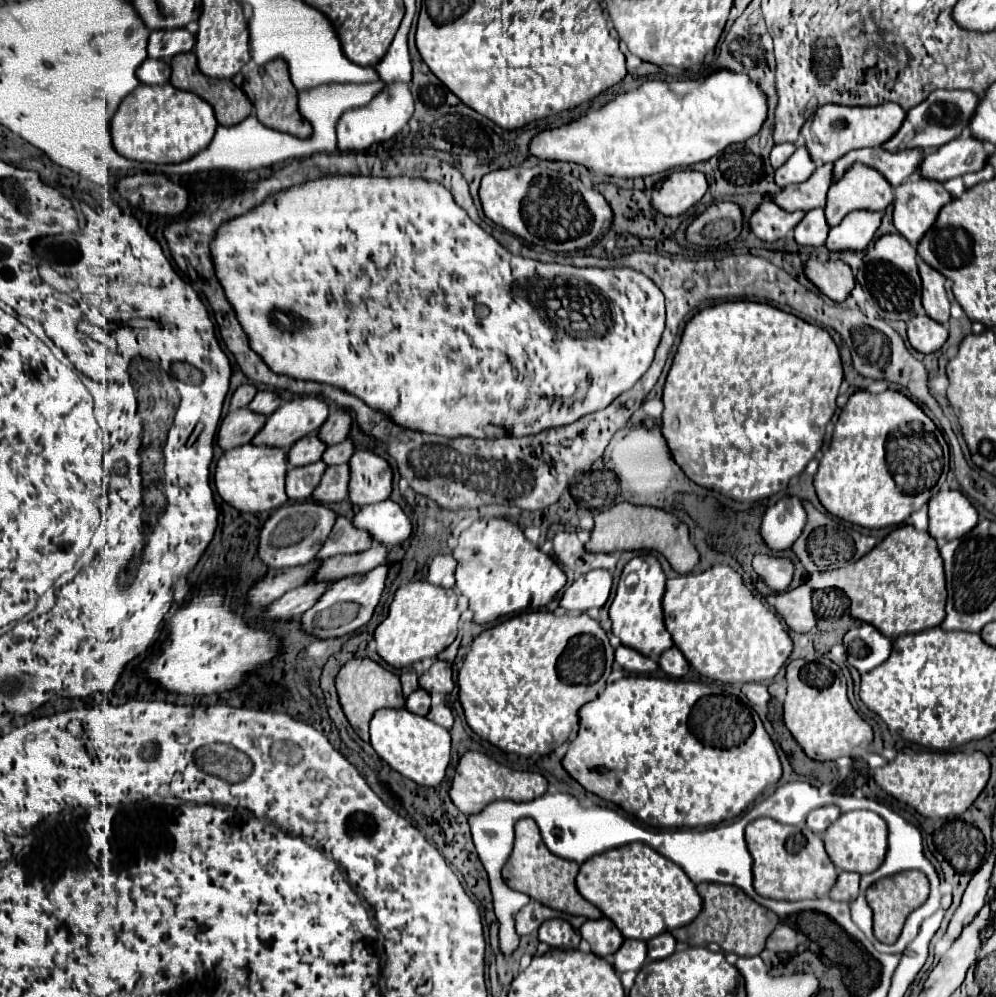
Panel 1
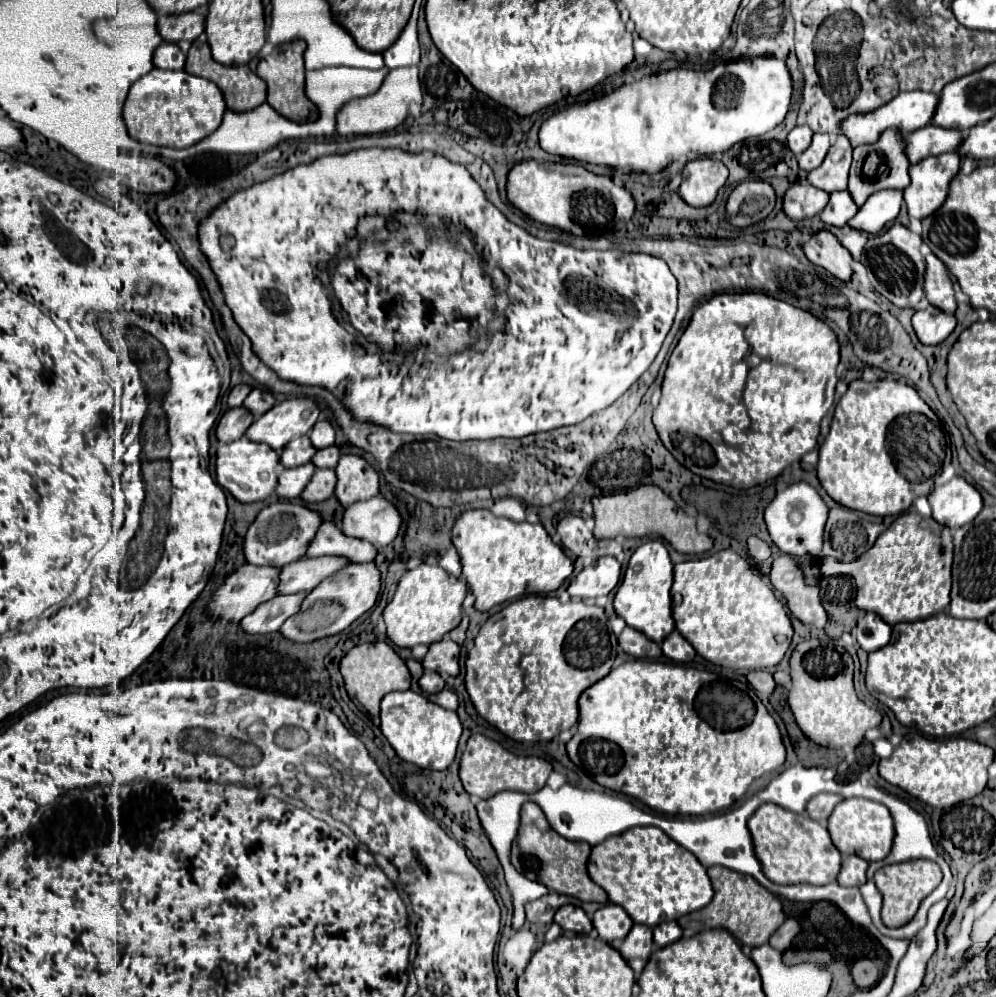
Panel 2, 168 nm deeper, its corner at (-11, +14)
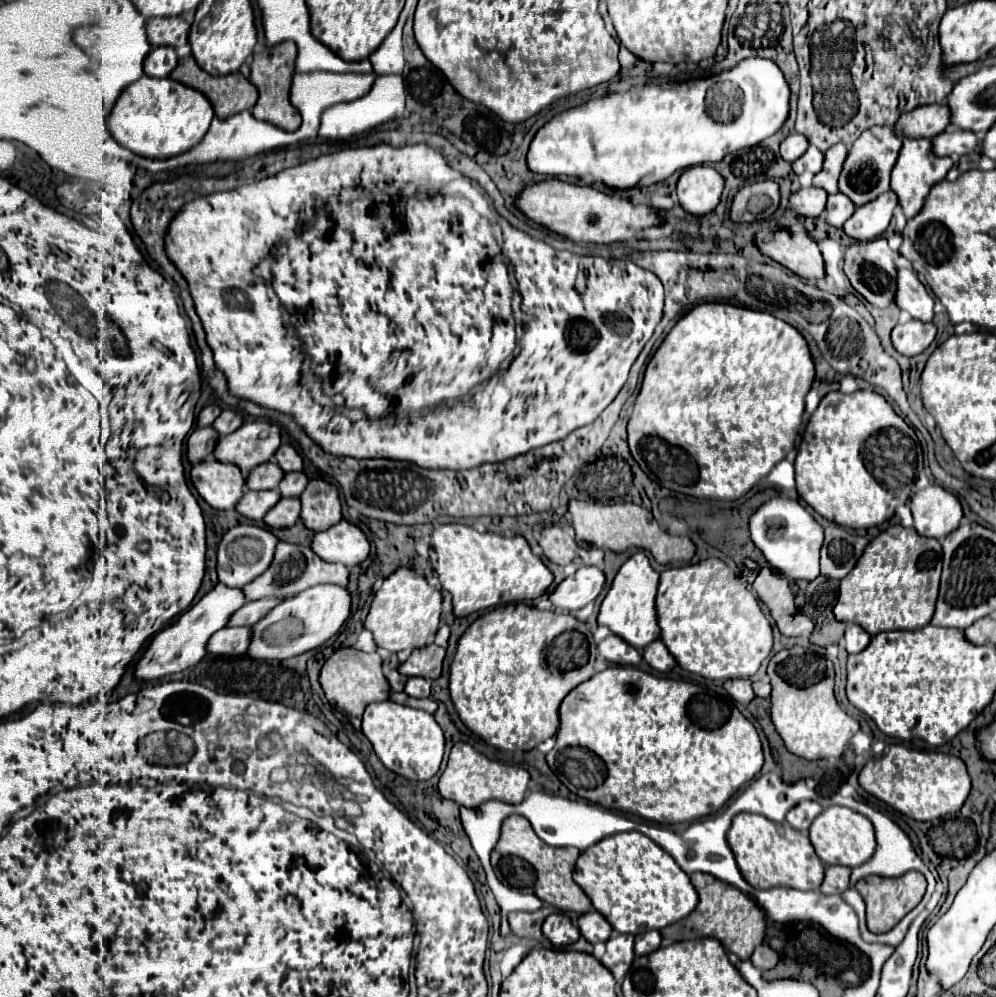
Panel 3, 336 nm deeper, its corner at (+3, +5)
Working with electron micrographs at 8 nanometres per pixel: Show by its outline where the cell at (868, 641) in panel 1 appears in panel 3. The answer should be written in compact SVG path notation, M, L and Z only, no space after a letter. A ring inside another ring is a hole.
M846 624L846 650L848 654L862 652L870 644L870 634L856 624Z

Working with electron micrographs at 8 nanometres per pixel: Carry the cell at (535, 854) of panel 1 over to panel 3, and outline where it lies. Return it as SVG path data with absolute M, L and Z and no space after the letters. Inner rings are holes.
M514 814L502 822L502 836L494 848L492 866L498 880L506 884L508 888L534 894L542 902L556 906L562 912L584 914L584 912L590 912L592 902L584 894L584 890L580 890L580 886L572 880L572 870L578 856L580 856L578 848L552 848L544 844L532 830L530 822Z

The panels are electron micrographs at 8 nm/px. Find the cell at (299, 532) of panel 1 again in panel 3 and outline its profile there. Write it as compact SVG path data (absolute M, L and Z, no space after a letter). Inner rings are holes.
M238 524L230 528L222 536L218 544L218 552L216 552L218 582L222 582L224 586L232 586L232 588L242 588L244 584L252 582L256 576L260 576L270 566L276 542L278 540L270 530L256 526L256 524Z

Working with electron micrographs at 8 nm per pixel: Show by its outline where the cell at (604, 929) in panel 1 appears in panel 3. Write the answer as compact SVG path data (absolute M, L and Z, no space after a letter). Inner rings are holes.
M586 912L586 914L582 914L580 920L578 920L578 930L592 944L606 942L612 936L612 926L598 912Z

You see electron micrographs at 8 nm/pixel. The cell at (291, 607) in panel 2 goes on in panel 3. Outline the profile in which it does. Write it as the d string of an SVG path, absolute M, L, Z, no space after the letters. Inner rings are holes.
M222 628L210 636L206 654L214 656L240 656L250 644L250 628Z

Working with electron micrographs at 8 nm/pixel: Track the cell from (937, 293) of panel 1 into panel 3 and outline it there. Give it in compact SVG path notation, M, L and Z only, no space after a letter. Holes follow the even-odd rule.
M898 262L898 282L894 302L900 310L906 310L912 318L920 322L930 322L934 312L934 300L928 296L926 288L918 282L910 264Z

